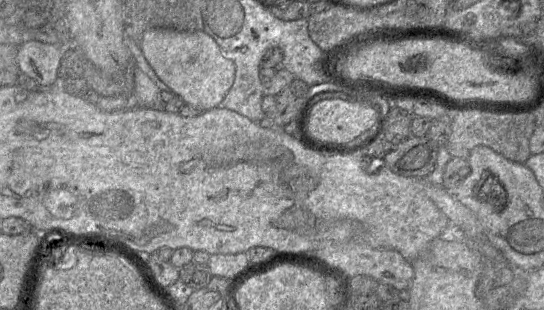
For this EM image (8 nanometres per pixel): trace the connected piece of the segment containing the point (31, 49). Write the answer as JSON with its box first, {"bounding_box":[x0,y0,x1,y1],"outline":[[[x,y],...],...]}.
{"bounding_box":[17,40,62,87],"outline":[[[30,40],[18,46],[17,63],[21,72],[42,87],[50,87],[61,82],[59,66],[62,54],[61,46]]]}

